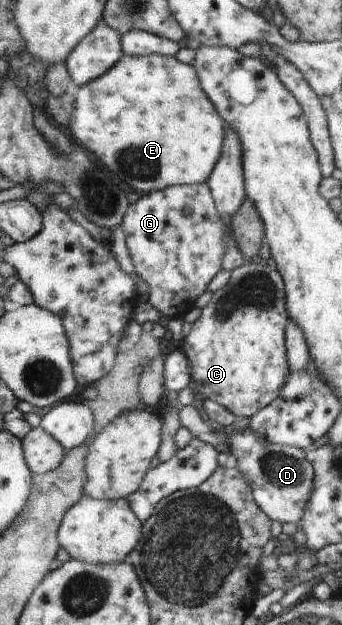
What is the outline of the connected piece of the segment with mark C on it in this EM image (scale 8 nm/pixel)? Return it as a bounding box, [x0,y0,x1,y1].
[182,262,290,418]

